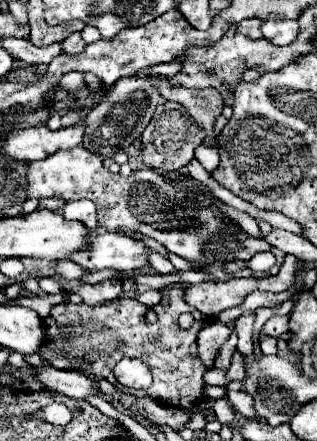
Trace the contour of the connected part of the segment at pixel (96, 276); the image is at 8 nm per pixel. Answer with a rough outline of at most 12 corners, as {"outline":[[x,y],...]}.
{"outline":[[99,270],[83,276],[83,282],[101,282],[117,276],[119,280],[125,274],[119,270]]}

